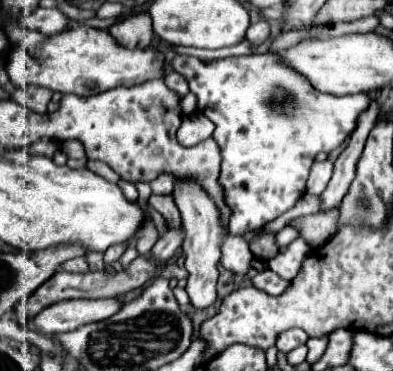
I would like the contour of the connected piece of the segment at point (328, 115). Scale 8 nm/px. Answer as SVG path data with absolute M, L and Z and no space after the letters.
M273 53L225 57L217 61L201 61L197 57L177 55L171 63L175 71L185 75L191 93L197 95L199 111L215 123L213 139L217 141L223 161L219 183L225 189L225 201L233 211L229 233L249 233L263 227L289 211L303 195L311 163L317 153L331 153L337 149L357 127L357 119L369 109L369 95L325 95L309 87L309 79L301 79L289 71Z

